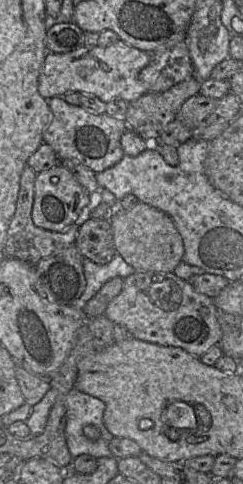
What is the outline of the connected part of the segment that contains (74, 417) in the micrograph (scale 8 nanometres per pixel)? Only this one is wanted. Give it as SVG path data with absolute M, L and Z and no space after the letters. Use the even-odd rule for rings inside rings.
M73 388L64 398L66 407L66 427L65 439L72 458L82 454L93 456L96 459L102 457L112 457L109 450L109 443L114 438L103 424L103 414L105 404L98 398L80 392ZM86 425L94 425L100 431L100 437L97 440L90 440L83 434L83 428Z

